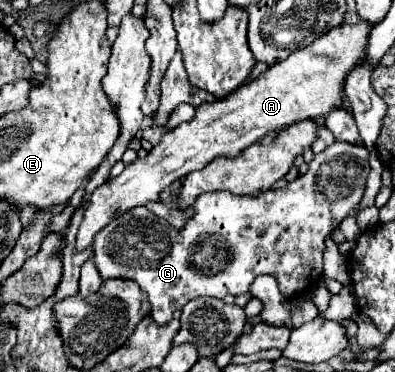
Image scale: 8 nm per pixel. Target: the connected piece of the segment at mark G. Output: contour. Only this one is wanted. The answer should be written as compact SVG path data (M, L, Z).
M334 142L324 152L314 156L304 176L298 176L284 188L270 188L256 196L236 196L228 190L200 194L192 206L194 216L188 218L184 228L174 228L164 218L160 226L160 218L154 212L138 206L114 218L94 236L94 264L102 280L136 280L138 286L148 294L148 300L152 304L150 316L154 318L154 322L158 322L158 326L170 322L174 312L182 310L186 302L198 296L224 298L248 292L250 282L254 282L256 274L272 274L278 280L280 292L290 298L298 290L304 290L308 284L316 286L322 274L324 238L334 228L338 228L338 224L354 206L360 204L366 190L368 172L368 150L364 146Z

